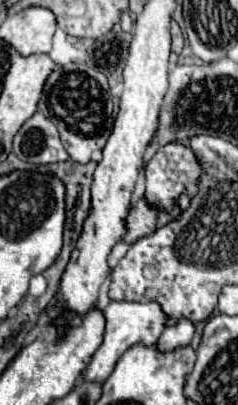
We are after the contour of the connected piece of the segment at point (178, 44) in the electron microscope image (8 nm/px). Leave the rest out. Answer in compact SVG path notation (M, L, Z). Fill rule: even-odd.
M172 20L172 52L180 54L184 48L184 36L182 36L182 30L180 26Z

